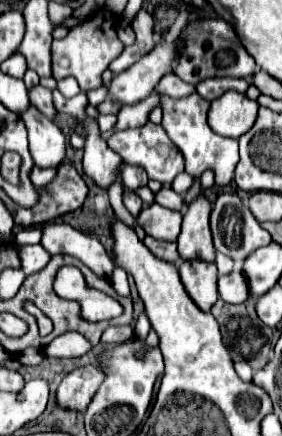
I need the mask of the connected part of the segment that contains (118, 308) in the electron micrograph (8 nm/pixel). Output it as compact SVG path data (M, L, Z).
M83 275L80 281L82 281L80 283L82 291L80 291L80 301L78 301L80 307L82 307L80 317L84 317L86 321L104 321L104 319L114 319L122 313L122 305L116 299L108 297L102 291L90 289L86 285Z

